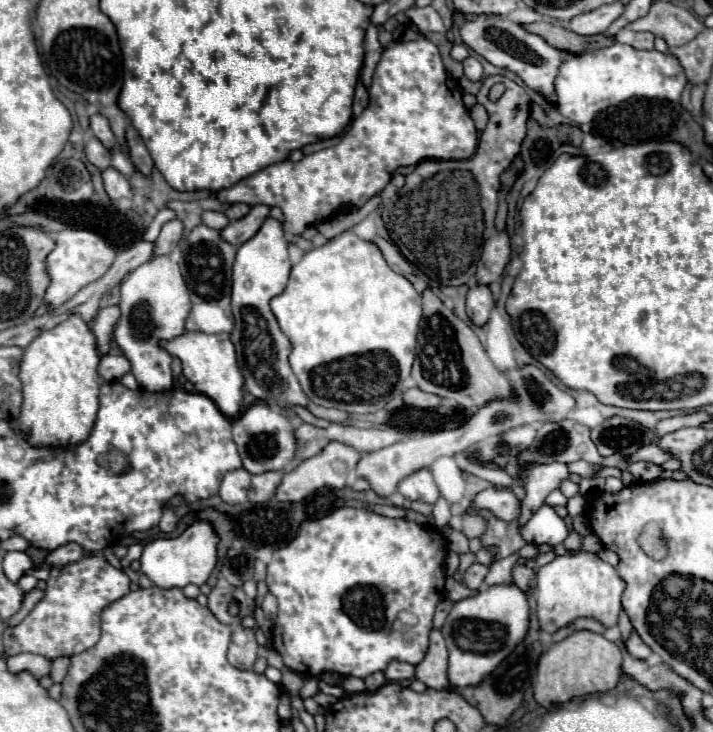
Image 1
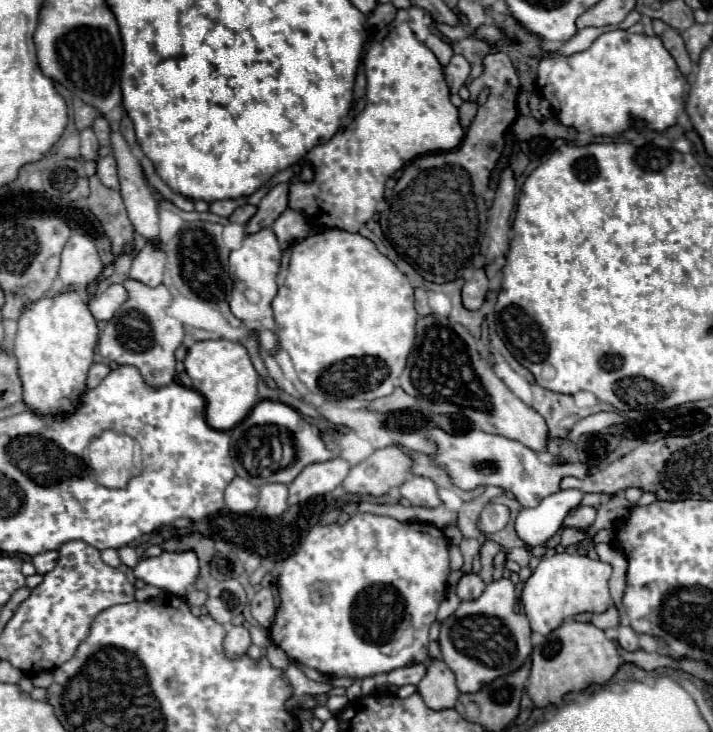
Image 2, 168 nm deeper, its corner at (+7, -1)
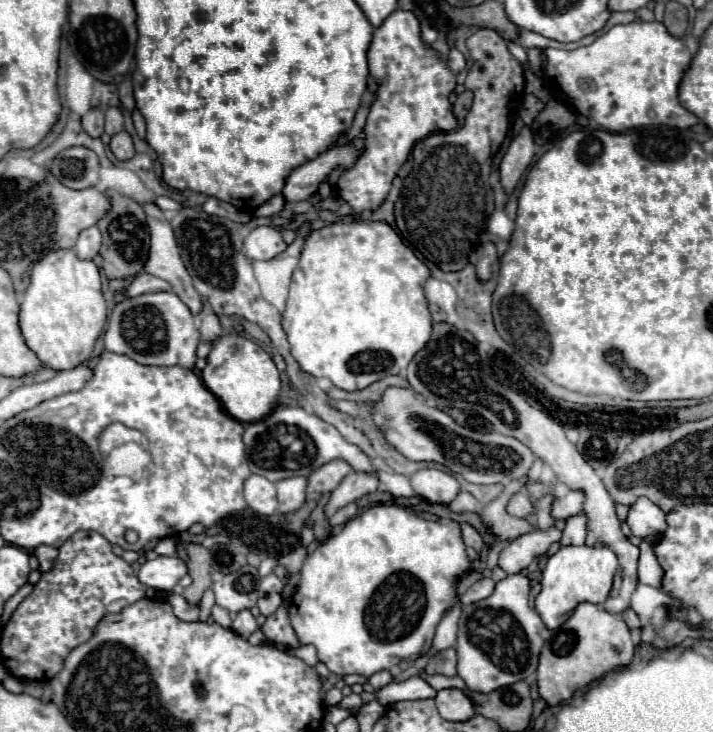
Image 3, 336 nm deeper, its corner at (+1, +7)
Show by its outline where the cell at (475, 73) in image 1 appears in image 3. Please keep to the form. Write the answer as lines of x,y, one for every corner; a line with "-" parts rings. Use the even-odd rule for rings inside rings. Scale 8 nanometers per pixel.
451,49
447,63
449,63
449,69
451,69
453,75
461,73
467,67
467,61
465,61
465,57
463,57
463,53
459,49

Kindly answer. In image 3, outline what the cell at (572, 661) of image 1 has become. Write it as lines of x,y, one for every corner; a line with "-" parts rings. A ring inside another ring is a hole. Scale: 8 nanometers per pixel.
579,603
575,613
545,641
539,667
537,667
537,687
539,695
549,705
559,705
567,701
575,689
599,679
601,675
625,667
633,657
635,645
631,641
629,627
617,615
603,611
593,603

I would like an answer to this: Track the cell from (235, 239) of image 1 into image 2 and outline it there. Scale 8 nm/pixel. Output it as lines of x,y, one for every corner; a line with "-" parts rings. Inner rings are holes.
279,183
275,185
259,203
259,211
255,217
247,223
247,233
257,233
261,229
267,229
273,225
273,221
289,207
289,185

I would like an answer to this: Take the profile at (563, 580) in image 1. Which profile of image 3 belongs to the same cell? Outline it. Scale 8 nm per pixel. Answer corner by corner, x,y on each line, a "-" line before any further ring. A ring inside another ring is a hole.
565,545
557,553
553,553
543,569
541,591
535,597
535,609
541,615
543,623
549,629
561,627
565,619
573,613
573,609
587,601
587,603
603,603
613,587
613,575
617,569
617,557
609,547
589,547
589,545

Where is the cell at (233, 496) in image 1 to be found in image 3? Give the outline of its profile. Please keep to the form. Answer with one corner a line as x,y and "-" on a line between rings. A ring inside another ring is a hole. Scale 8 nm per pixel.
251,475
245,481
243,495
245,495
247,505
255,513
259,513
259,515
273,515
277,511
277,491
275,491
275,483
267,481
261,475

